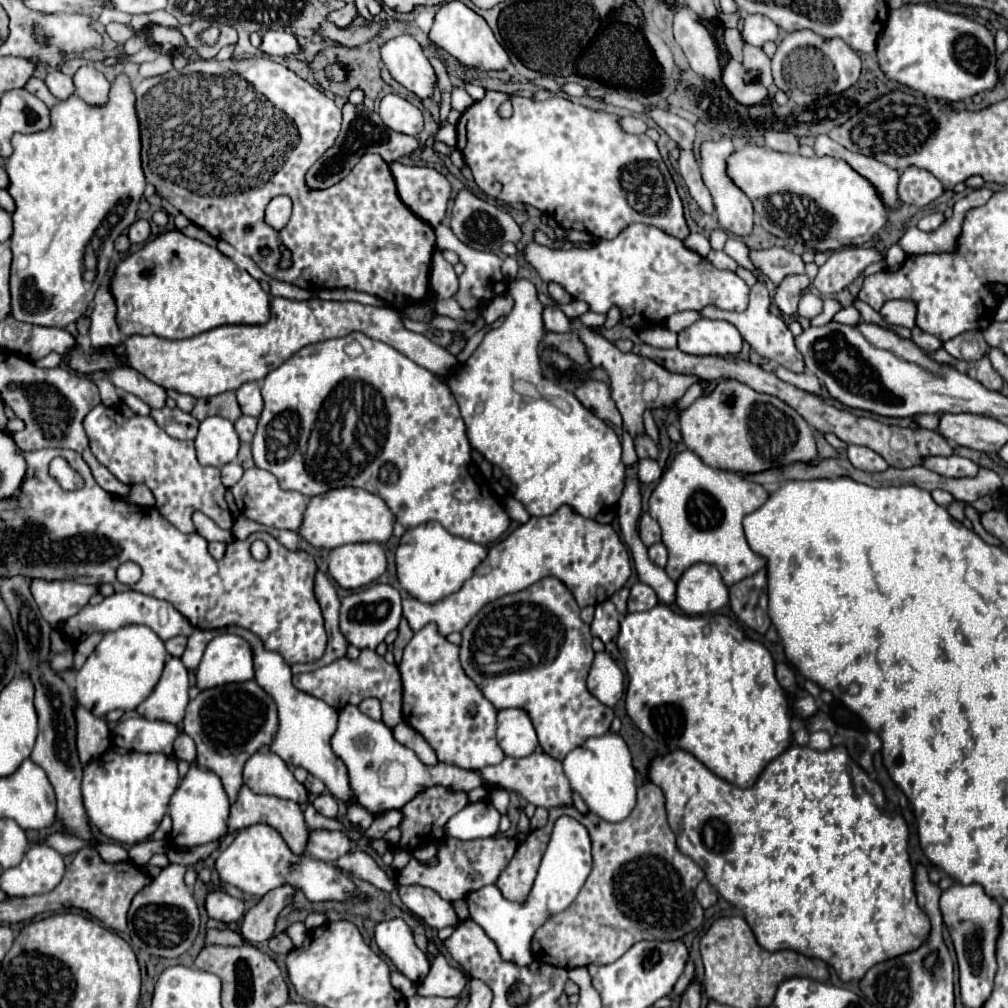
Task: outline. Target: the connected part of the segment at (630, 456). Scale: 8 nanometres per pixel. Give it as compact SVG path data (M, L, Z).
M623 434L623 462L625 464L635 464L637 462L637 454L635 454L633 440L629 438L629 434Z

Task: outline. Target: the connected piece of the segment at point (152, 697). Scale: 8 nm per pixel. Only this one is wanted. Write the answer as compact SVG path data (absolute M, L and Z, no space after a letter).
M169 658L161 680L153 692L137 706L137 712L147 720L161 720L177 724L183 720L189 702L189 676L179 658Z

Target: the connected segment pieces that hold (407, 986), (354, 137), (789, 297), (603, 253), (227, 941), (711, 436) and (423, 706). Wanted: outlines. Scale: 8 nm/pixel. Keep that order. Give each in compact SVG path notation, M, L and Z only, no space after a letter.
M391 972L391 984L393 984L405 998L411 998L413 992L415 992L415 984L413 984L409 978L401 976L399 972Z
M345 102L345 106L343 106L343 128L341 128L335 144L309 168L305 180L307 180L307 184L311 188L329 188L329 186L337 184L339 180L343 180L349 174L349 170L357 164L361 154L365 154L365 152L375 152L385 162L395 162L395 160L399 160L403 156L409 156L417 148L419 148L417 138L393 132L391 128L387 128L383 124L379 114L375 114L365 104L355 106L351 102Z
M801 274L801 276L787 276L779 286L777 286L777 294L775 294L775 304L777 308L787 314L787 316L793 316L797 314L797 302L801 298L801 290L809 286L809 278L807 274Z
M629 224L613 240L597 240L591 248L547 250L547 246L529 244L525 248L525 260L539 272L545 282L557 282L571 294L573 300L587 302L591 312L607 314L611 306L617 306L621 310L621 324L635 332L663 326L669 316L683 310L703 310L705 306L717 306L721 310L739 312L747 308L749 298L749 286L735 272L711 266L707 258L683 246L681 240L671 238L667 232L647 224Z
M207 930L205 944L225 944L225 946L241 946L245 938L233 930Z
M723 380L697 398L683 410L679 426L685 446L699 454L707 466L743 476L779 470L779 466L789 466L791 462L815 462L819 458L811 426L791 406L775 396L759 394L737 380Z
M427 624L415 636L409 640L409 644L403 650L403 660L399 664L399 672L403 678L403 718L409 726L413 726L435 750L439 762L467 768L467 770L481 770L489 764L499 764L505 754L499 748L495 740L495 728L497 728L497 710L483 698L483 692L467 674L463 674L461 662L459 662L459 646L451 644L445 636L439 634L435 624Z

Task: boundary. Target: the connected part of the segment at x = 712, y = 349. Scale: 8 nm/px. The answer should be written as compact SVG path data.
M701 318L679 332L679 350L695 356L739 354L743 338L739 330L723 320Z

